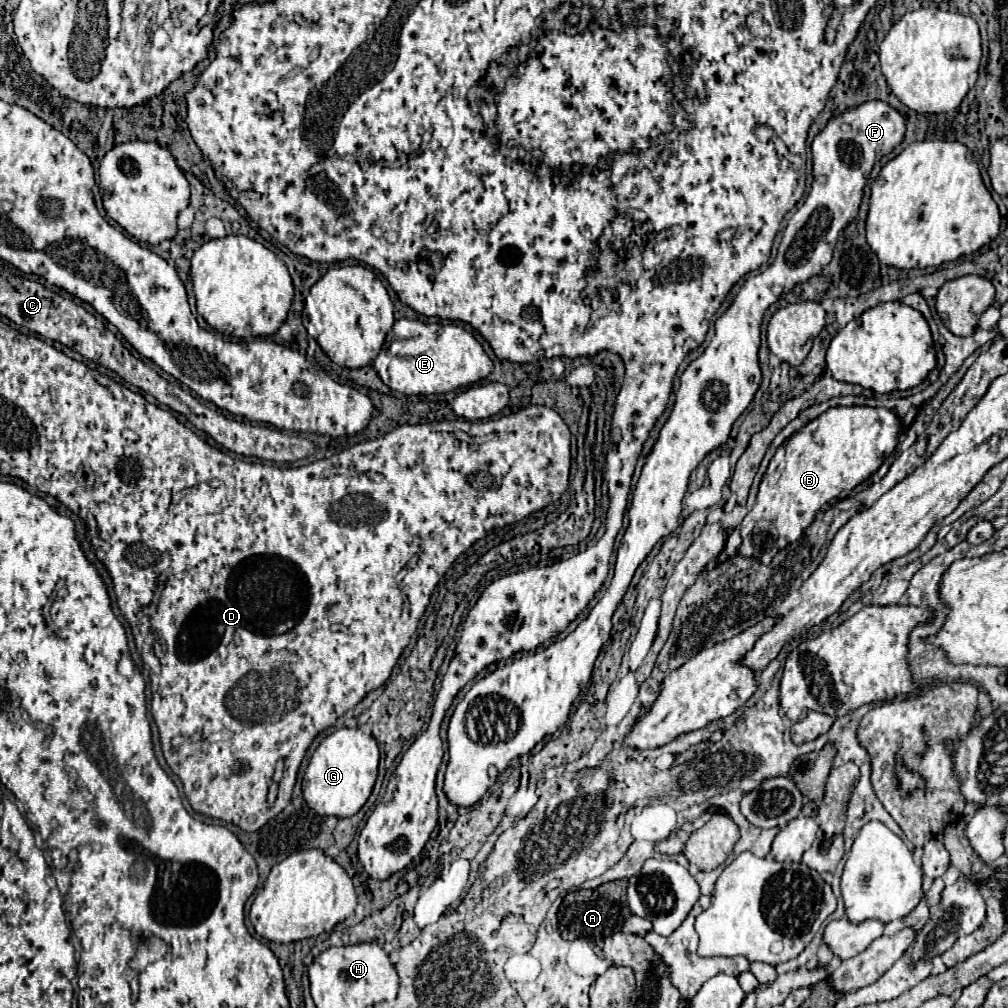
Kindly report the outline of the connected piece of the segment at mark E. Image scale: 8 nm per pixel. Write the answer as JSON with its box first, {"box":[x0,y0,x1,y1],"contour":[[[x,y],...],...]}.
{"box":[372,319,492,395],"contour":[[[396,319],[388,345],[376,355],[372,367],[392,391],[404,395],[432,395],[448,393],[458,387],[472,385],[492,371],[492,361],[484,353],[482,345],[456,323],[424,323],[418,319]]]}

